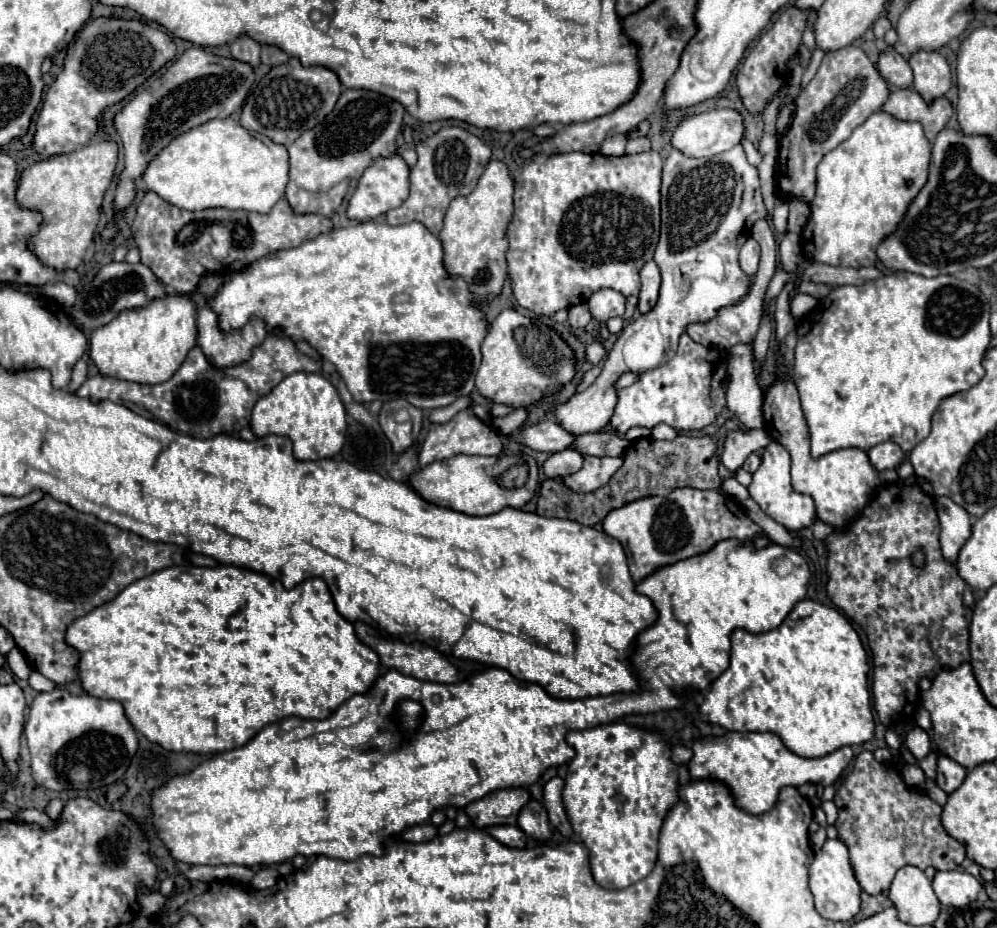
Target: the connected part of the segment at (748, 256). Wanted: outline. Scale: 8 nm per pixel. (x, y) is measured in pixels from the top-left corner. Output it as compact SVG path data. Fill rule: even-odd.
M747 238L747 242L745 242L743 248L741 248L741 254L739 254L741 270L743 270L747 276L755 276L755 274L757 274L757 268L759 268L759 258L761 258L759 244L757 244L753 238Z

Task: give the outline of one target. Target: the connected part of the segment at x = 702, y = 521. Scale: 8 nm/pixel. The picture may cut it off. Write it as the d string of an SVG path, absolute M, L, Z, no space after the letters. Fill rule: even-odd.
M677 488L663 498L651 496L625 504L623 508L607 514L603 520L603 530L623 544L635 582L645 580L663 566L705 554L721 540L737 538L741 542L753 542L763 534L733 498L719 494L717 490L693 488Z

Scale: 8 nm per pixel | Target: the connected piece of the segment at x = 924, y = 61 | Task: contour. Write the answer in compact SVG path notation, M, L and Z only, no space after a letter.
M921 50L909 60L909 66L915 74L913 88L925 98L925 102L933 104L951 88L951 70L947 60L939 52Z

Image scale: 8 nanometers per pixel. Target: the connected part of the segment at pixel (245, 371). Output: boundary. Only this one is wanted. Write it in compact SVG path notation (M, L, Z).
M267 336L261 346L253 350L251 360L233 366L223 368L215 372L207 372L213 366L203 356L203 352L195 346L181 368L173 374L171 380L155 386L137 384L137 382L125 382L117 378L107 378L101 374L89 376L83 386L79 388L77 396L89 398L91 402L117 402L119 400L131 408L133 412L141 416L151 416L153 420L159 420L167 428L179 434L187 434L193 438L211 438L215 434L235 434L243 426L251 422L251 410L259 398L269 394L277 382L281 382L285 376L293 372L319 372L321 362L315 362L301 354L295 344L289 338L281 336Z

